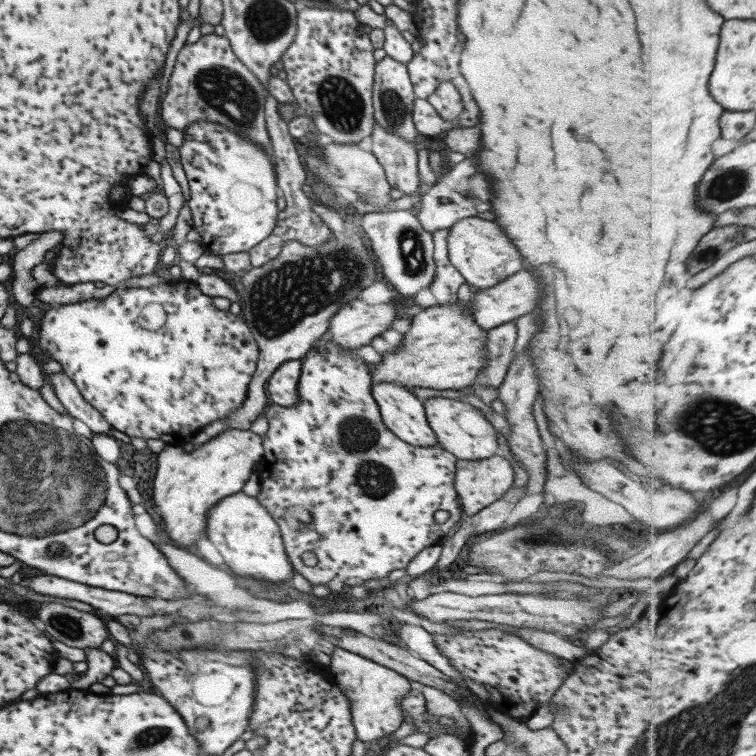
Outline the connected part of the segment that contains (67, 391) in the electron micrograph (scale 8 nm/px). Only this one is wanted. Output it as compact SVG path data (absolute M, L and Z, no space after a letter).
M64 372L52 374L46 377L56 392L56 396L60 399L64 409L71 417L82 420L87 424L91 431L95 433L104 433L112 436L111 424L100 415L86 400L83 394L80 394L79 388L70 380Z

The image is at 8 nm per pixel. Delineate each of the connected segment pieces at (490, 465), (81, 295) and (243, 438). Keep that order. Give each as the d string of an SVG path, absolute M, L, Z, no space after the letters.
M500 454L482 460L458 459L454 485L468 516L502 498L513 484L514 470Z
M82 283L43 287L37 291L36 297L50 305L72 304L74 302L81 302L82 300L106 298L115 290L116 288L110 285L97 288L94 283Z
M227 429L218 433L209 441L200 445L191 452L186 452L181 447L166 445L159 453L158 466L156 468L156 479L153 484L155 505L162 511L162 517L166 523L166 534L174 544L179 547L192 548L196 544L200 533L207 535L207 512L219 500L224 497L235 495L242 490L242 487L255 472L254 468L262 463L264 454L262 437L250 430Z

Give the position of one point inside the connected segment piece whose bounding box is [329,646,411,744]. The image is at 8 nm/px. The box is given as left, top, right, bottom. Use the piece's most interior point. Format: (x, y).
(375, 691)

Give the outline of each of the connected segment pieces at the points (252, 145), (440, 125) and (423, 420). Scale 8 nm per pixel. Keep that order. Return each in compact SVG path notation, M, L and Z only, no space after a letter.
M198 121L184 132L184 142L180 145L180 162L185 170L192 213L193 229L201 236L201 244L208 251L222 256L228 253L246 252L261 244L274 230L277 223L276 203L277 172L274 159L254 141L228 132L228 127L212 121Z
M421 98L414 101L413 123L421 138L440 137L455 126L446 122L426 99Z
M373 384L372 397L378 404L383 423L400 440L417 447L436 444L437 436L430 428L424 401L400 384Z

